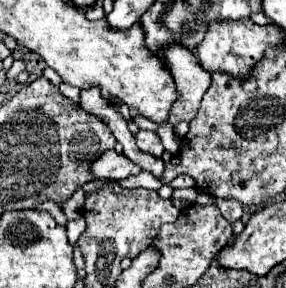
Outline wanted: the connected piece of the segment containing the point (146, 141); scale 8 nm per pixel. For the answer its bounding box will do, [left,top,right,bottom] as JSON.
[136,130,164,156]

